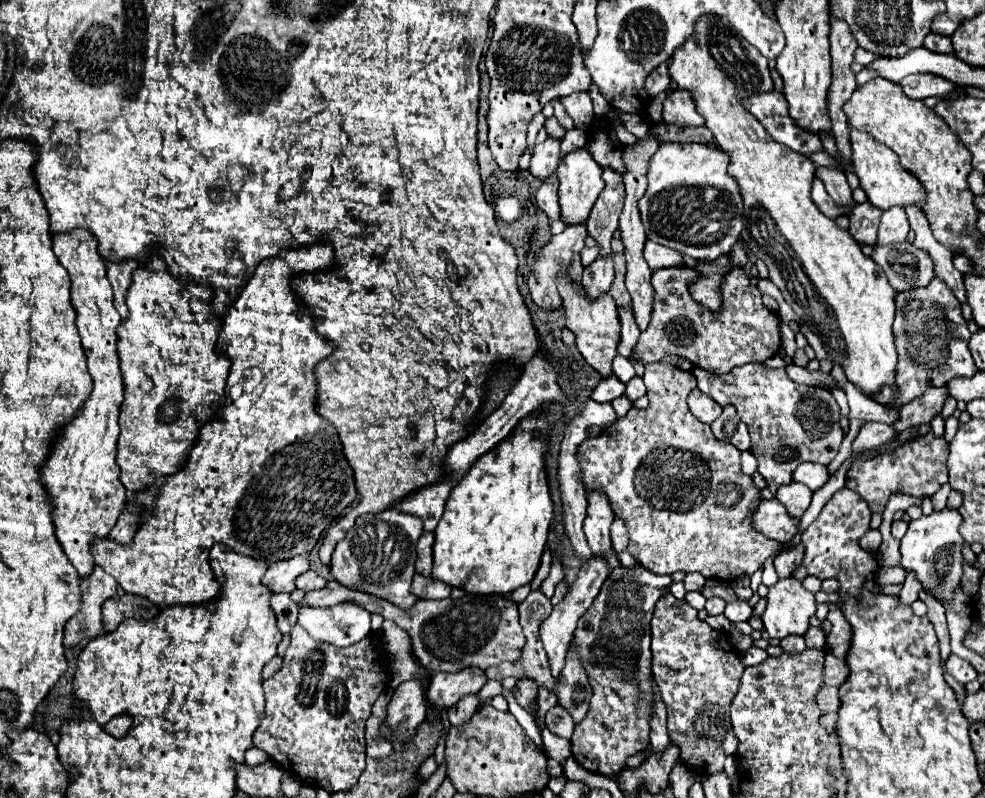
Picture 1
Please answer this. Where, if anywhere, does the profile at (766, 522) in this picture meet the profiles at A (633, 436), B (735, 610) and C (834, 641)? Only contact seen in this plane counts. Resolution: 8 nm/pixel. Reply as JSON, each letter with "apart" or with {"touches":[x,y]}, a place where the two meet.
{"A":{"touches":[759,531]},"B":"apart","C":"apart"}

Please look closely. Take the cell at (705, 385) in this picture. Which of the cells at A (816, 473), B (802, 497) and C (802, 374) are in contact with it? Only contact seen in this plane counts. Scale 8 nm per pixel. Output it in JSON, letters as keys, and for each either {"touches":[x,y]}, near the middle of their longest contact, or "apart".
{"A":{"touches":[806,461]},"B":{"touches":[782,485]},"C":{"touches":[801,383]}}

